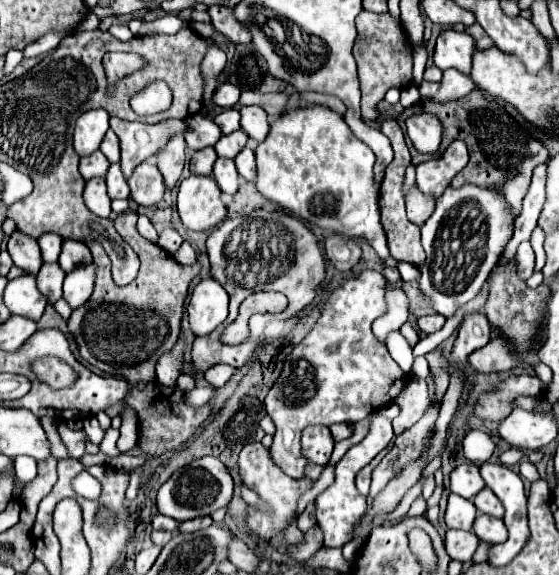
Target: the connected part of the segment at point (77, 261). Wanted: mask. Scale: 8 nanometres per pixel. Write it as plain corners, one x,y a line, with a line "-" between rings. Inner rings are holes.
64,241
62,253
60,253
60,259
58,259
58,265
64,273
70,273
72,269
76,269
80,265
90,265
90,263
92,263
92,255
90,255
90,249
84,243

